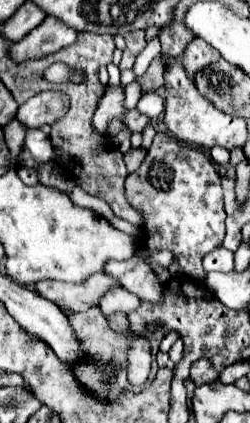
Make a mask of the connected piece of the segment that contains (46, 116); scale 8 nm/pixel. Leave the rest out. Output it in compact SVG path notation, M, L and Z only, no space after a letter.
M44 91L20 105L16 119L26 127L44 127L58 121L68 111L70 101L64 93Z

